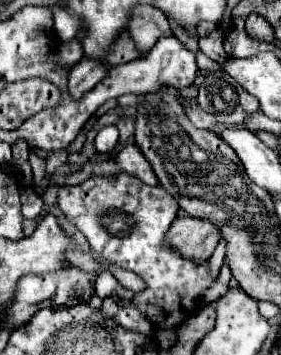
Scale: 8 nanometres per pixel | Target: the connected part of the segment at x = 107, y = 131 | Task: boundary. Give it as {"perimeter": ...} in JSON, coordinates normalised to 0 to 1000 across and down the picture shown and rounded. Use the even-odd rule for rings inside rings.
{"perimeter":[[[388,352],[388,358],[367,358],[345,386],[338,386],[338,420],[345,431],[388,431],[409,420],[423,397],[423,369],[409,352]]]}

